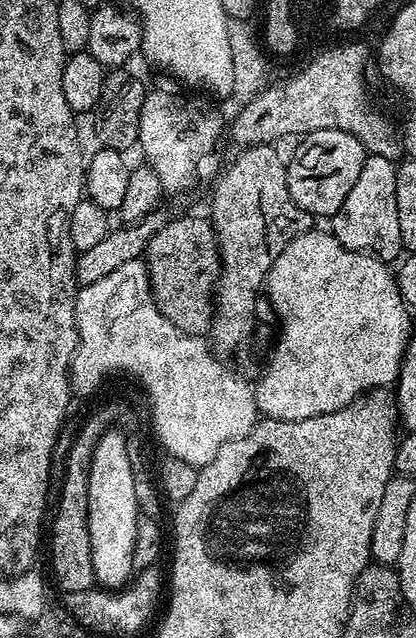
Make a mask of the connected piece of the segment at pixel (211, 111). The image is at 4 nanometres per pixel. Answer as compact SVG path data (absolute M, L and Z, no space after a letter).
M154 91L142 100L142 108L138 114L138 142L142 147L145 162L160 177L163 192L190 191L201 179L217 176L218 142L222 139L222 115L209 103L209 98L189 99L186 95L173 95L170 91Z

